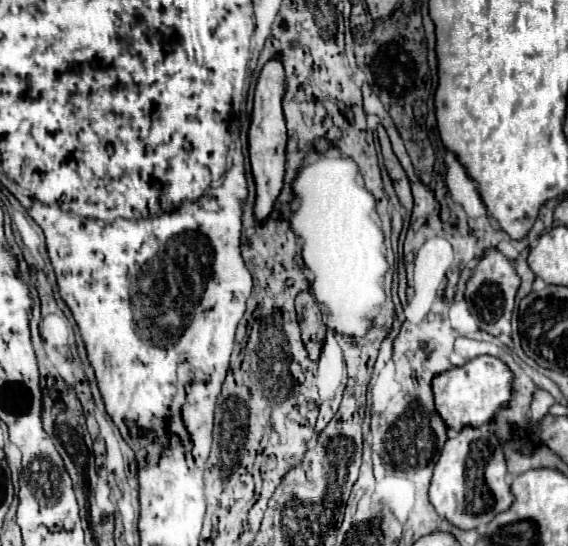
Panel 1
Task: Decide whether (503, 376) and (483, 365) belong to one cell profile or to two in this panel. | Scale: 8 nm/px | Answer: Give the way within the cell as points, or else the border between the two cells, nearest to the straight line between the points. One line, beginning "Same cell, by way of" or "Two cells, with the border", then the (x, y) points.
Same cell, by way of (489, 376)

